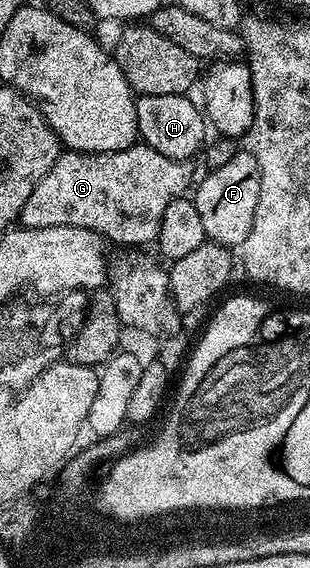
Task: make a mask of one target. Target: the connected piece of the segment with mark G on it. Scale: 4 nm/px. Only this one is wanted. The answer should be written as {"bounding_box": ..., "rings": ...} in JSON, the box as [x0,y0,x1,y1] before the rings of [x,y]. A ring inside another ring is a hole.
{"bounding_box":[18,145,193,245],"rings":[[[143,145],[97,155],[65,150],[54,161],[50,173],[34,185],[34,193],[26,197],[18,219],[23,226],[34,229],[90,229],[103,235],[109,244],[152,245],[156,243],[166,205],[181,198],[187,192],[184,190],[193,186],[192,165],[182,159],[162,157],[162,153]]]}

